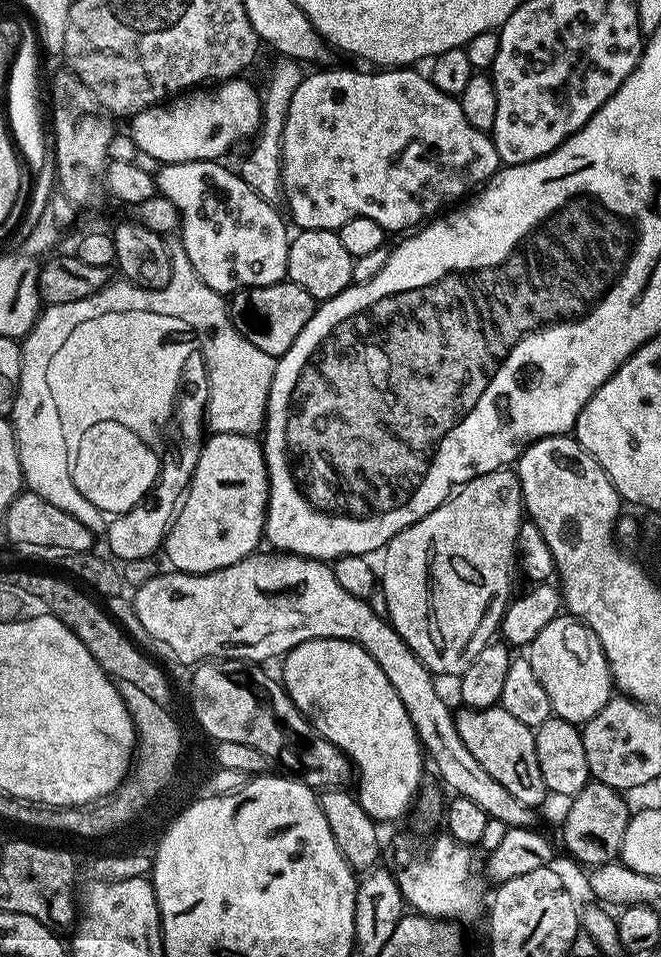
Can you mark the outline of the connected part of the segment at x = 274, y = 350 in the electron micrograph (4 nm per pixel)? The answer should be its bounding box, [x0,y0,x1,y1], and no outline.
[227,282,318,358]

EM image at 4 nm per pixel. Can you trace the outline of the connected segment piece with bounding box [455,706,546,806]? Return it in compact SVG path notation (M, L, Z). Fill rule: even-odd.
M502 707L465 708L455 713L458 738L466 742L466 748L474 754L480 766L499 785L504 786L522 804L539 806L546 789L542 782L542 770L538 770L538 754L536 753L536 734L514 714L506 714Z

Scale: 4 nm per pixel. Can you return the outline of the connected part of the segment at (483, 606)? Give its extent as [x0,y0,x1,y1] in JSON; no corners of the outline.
[382,470,522,678]

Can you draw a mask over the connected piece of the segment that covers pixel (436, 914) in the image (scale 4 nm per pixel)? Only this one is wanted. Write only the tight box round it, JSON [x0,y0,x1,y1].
[394,834,486,926]

